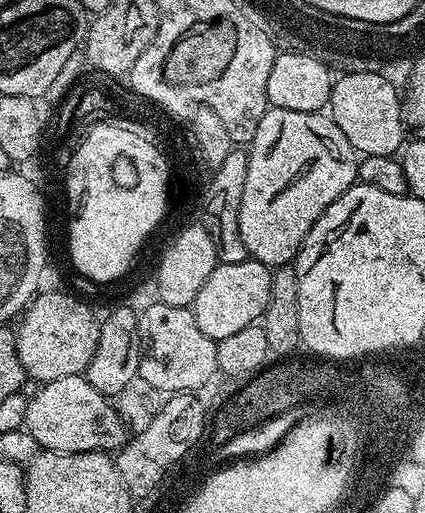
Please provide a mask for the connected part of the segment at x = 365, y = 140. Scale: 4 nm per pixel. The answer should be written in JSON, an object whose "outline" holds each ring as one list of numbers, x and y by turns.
{"outline":[[367,71,340,74,331,85,329,114,337,129,345,133,345,141,349,141,360,156,395,155,404,146,405,123,399,118,394,90,387,86,383,75]]}

